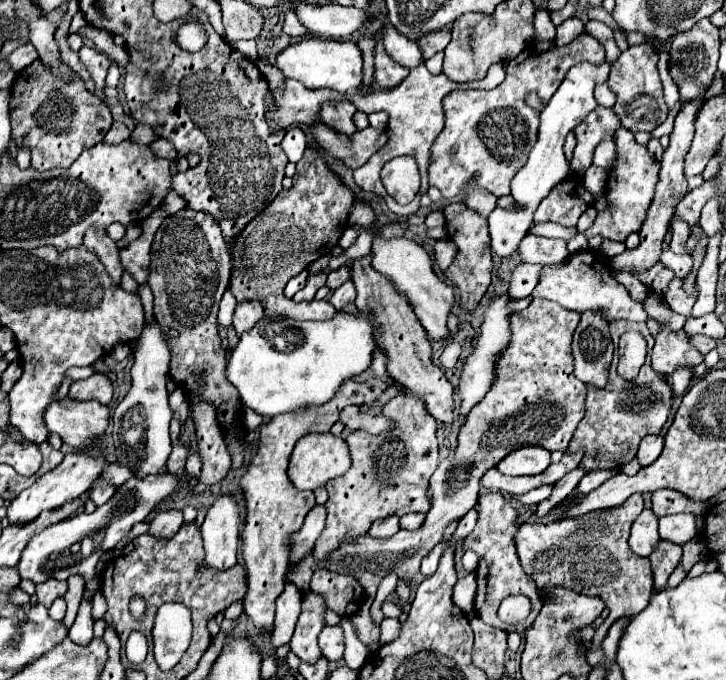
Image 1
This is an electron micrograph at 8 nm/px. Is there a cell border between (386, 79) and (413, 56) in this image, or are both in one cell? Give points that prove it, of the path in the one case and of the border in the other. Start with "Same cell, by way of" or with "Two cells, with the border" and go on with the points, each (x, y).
Two cells, with the border (381, 30), (383, 35), (382, 43), (387, 54), (396, 63), (410, 70)

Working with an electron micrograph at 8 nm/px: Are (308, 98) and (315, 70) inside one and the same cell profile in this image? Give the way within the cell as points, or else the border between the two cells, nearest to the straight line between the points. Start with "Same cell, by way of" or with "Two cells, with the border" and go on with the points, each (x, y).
Two cells, with the border (286, 79), (299, 81), (310, 89), (334, 90), (347, 96)

